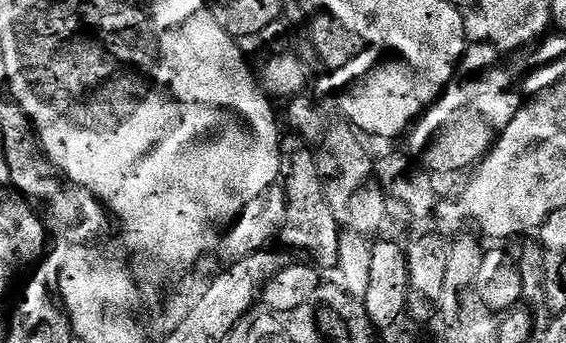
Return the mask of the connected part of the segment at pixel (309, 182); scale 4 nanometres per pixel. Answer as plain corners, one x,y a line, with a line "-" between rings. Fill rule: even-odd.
295,134
285,135
281,139
280,180
284,184
285,194
288,195
288,205
284,212
282,208
282,219
278,224
278,240
285,244
281,245
293,253
300,252
305,257
311,252
339,252
342,247
342,229
334,222
330,206
326,206
316,165
316,153
309,141
302,140

